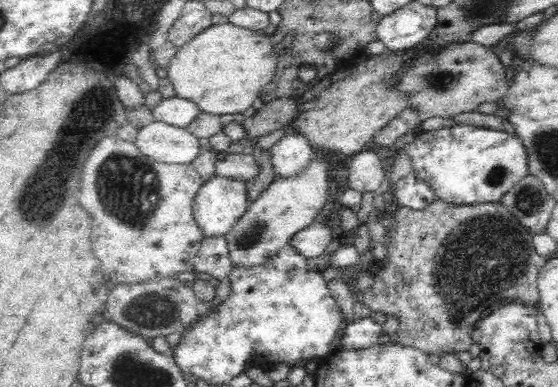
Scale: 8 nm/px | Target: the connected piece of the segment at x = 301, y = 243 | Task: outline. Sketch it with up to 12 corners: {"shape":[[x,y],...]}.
{"shape":[[327,219],[297,233],[291,241],[299,253],[315,261],[331,245]]}

